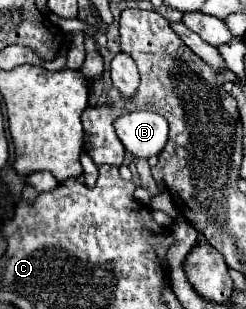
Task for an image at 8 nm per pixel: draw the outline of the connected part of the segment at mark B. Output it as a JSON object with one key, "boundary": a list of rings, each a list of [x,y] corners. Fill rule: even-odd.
{"boundary":[[[134,111],[114,121],[116,135],[134,157],[158,155],[168,139],[168,123],[156,111]]]}

